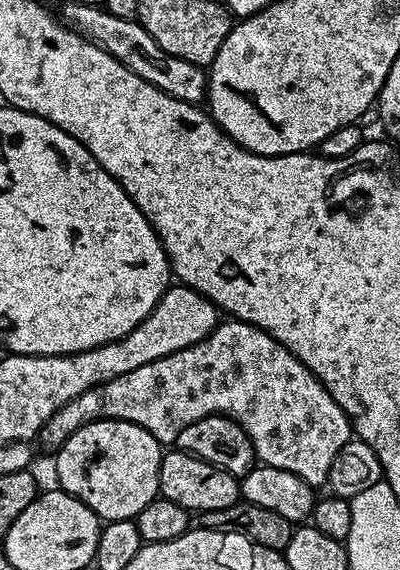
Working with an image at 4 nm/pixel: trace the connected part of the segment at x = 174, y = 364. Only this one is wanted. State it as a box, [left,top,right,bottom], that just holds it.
[37,320,353,488]

